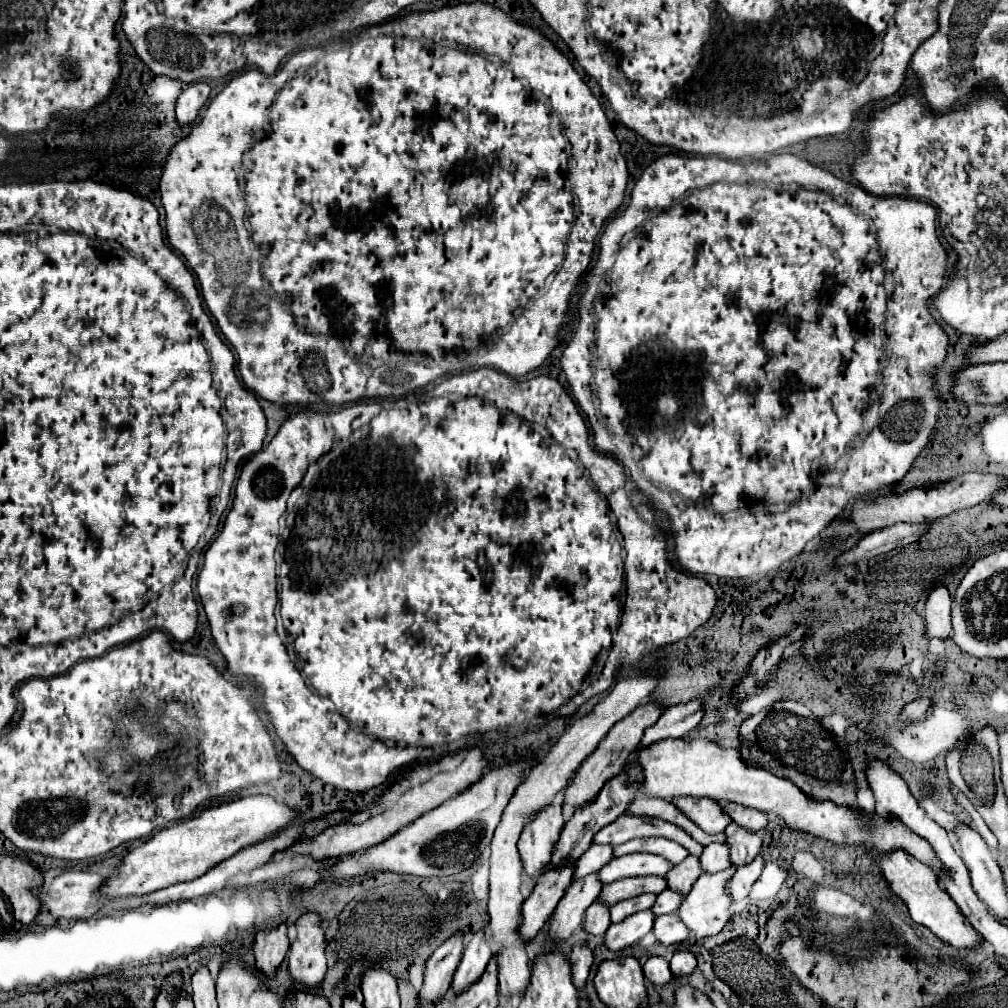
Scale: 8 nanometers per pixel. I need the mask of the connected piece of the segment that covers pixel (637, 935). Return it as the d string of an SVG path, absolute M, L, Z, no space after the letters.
M642 910L642 912L628 916L626 920L618 922L618 924L612 924L606 930L606 946L610 950L620 950L620 948L632 946L634 942L638 942L652 930L654 918L656 916L652 914L652 910Z

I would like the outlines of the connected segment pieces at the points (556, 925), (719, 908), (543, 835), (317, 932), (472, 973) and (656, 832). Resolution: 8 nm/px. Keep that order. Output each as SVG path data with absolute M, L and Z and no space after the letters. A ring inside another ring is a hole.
M598 872L574 880L554 910L550 922L552 938L566 940L574 932L574 928L582 922L582 914L600 896L600 892L602 892L602 882Z
M732 864L728 870L724 872L716 872L716 874L710 874L710 872L704 872L700 876L700 880L696 880L696 884L692 886L692 890L686 894L682 906L678 908L678 916L680 920L690 928L692 934L696 934L698 938L702 936L714 936L718 934L726 922L732 918L732 912L730 912L730 906L732 906L732 896L728 894L728 882L732 880L734 872L738 868Z
M558 800L552 806L546 806L524 828L518 842L518 850L520 850L524 874L528 878L536 878L536 874L542 874L544 868L550 864L552 850L556 848L562 828L564 828L564 818Z
M306 912L296 922L298 940L292 942L288 954L288 970L294 980L306 986L318 986L326 974L326 936L320 926L320 916Z
M478 930L470 936L470 940L466 942L466 950L464 956L460 960L460 966L456 968L454 980L452 980L452 992L460 992L464 988L468 988L472 982L476 982L476 978L480 978L490 962L490 958L494 956L490 944L488 944L488 936L484 930Z
M622 814L616 818L612 824L602 828L596 836L596 844L622 844L634 838L646 838L646 836L662 836L674 842L680 842L690 854L700 856L704 846L698 844L694 838L690 838L688 832L680 830L680 826L672 826L670 822L664 822L660 818L650 818L650 816L632 816L632 814Z

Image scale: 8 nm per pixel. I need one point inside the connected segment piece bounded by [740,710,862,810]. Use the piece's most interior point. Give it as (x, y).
(823, 771)

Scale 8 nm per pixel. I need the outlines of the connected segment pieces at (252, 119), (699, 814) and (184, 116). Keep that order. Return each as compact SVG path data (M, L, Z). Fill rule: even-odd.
M472 2L436 11L411 12L404 18L365 28L356 35L356 40L336 40L324 47L303 49L291 55L281 70L271 76L258 70L236 76L208 104L200 124L196 124L186 138L176 142L168 154L160 178L160 194L166 210L168 242L196 272L210 314L238 354L238 372L244 386L276 404L316 406L322 402L332 408L362 398L404 398L408 392L436 378L484 366L512 378L520 378L538 368L558 344L556 332L566 320L570 294L590 264L594 240L604 222L624 202L626 182L626 160L620 154L612 124L568 58L536 28L512 20L492 4ZM536 90L548 96L552 106L548 106ZM296 224L306 224L306 232L294 232ZM278 298L288 302L292 314L286 312Z
M674 798L672 800L692 822L696 822L704 832L718 834L732 822L720 802L712 798Z
M196 82L196 84L190 84L178 98L176 102L176 118L180 124L190 124L200 108L206 104L210 96L210 86L206 82Z

